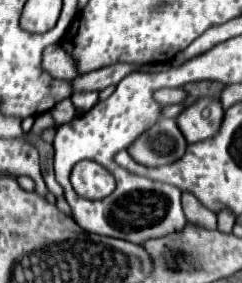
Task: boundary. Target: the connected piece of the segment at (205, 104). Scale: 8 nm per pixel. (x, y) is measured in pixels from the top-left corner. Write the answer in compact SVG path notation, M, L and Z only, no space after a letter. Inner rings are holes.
M203 96L177 116L177 126L189 144L215 136L223 120L223 108L217 98Z

